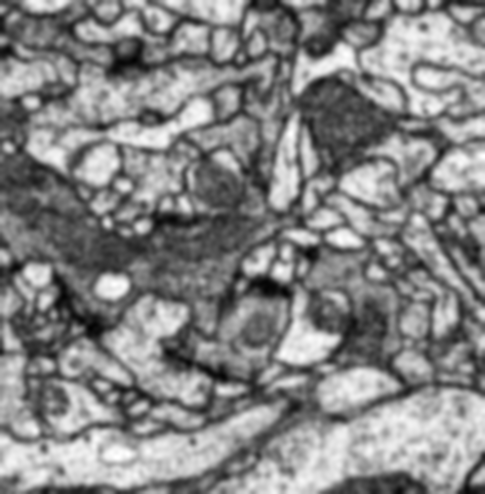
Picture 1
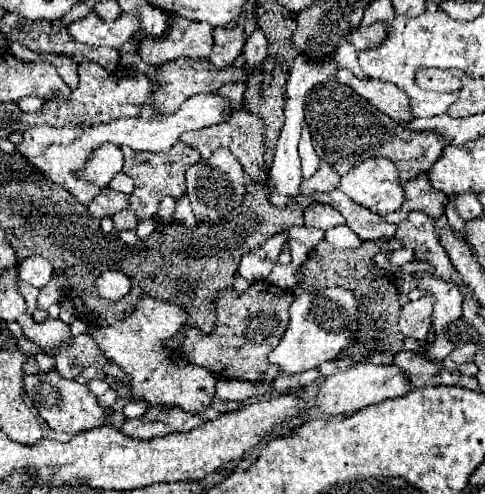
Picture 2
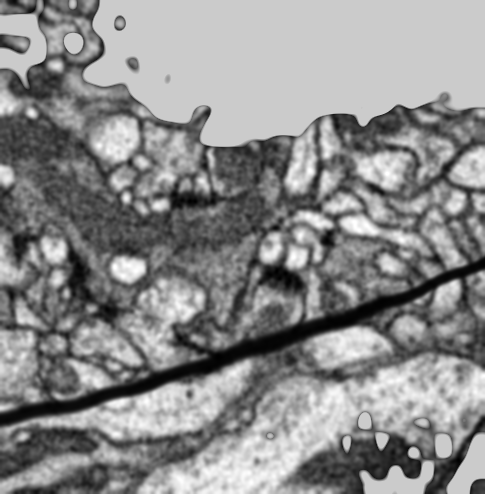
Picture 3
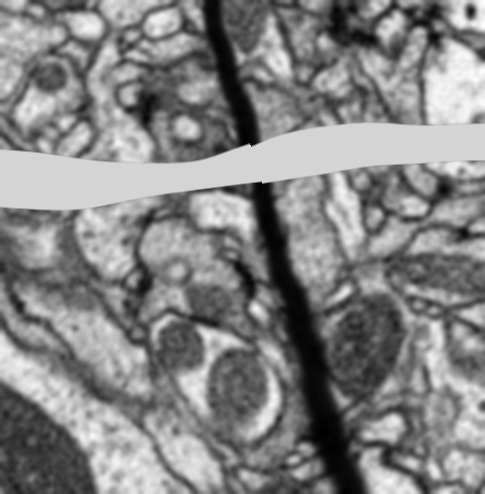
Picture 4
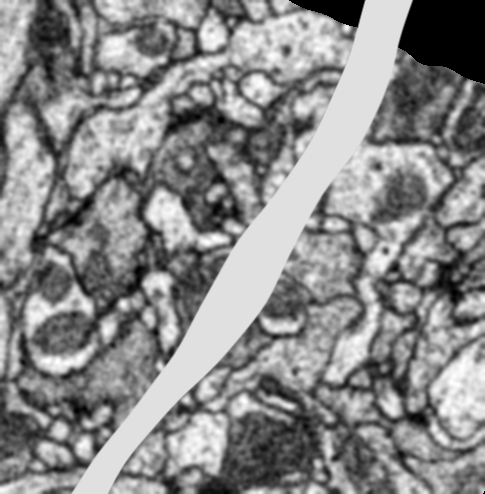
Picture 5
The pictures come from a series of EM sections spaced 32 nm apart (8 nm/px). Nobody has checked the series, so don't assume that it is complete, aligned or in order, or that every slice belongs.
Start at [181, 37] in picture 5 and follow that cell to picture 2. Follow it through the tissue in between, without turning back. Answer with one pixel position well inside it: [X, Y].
[42, 363]

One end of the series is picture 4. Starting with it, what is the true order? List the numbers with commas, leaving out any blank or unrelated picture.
4, 5, 2, 1, 3

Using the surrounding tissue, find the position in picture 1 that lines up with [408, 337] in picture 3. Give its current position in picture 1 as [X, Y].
[408, 372]

